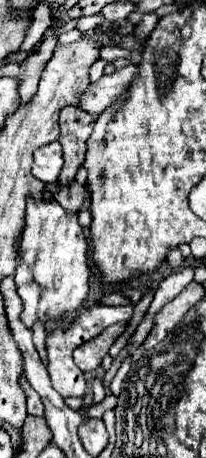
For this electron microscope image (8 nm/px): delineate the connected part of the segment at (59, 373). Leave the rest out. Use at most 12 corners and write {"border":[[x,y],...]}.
{"border":[[93,305],[59,323],[45,339],[53,389],[83,397],[85,373],[73,349],[113,323],[129,323],[133,305]]}

